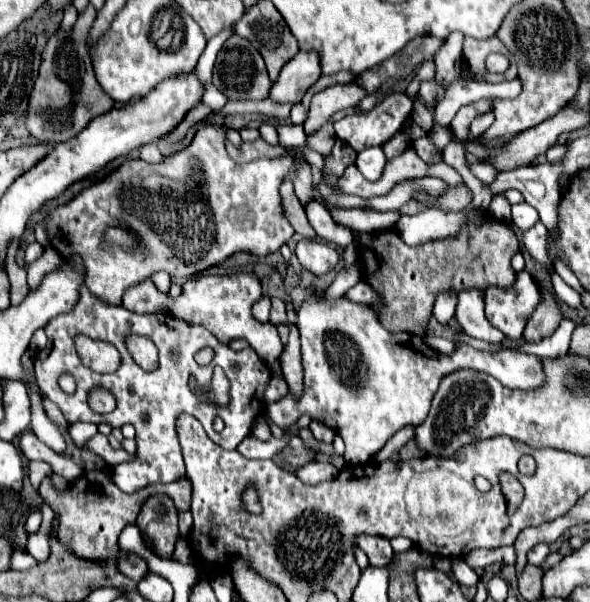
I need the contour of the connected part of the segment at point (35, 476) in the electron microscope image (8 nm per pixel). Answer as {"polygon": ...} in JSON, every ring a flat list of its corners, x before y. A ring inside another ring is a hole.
{"polygon":[[30,461,30,465,28,465,28,477,30,477,30,481,32,481,34,493,38,493,42,479,48,477,50,473,52,473,50,463,44,463,44,461],[44,473,46,473,46,475,44,475]]}

